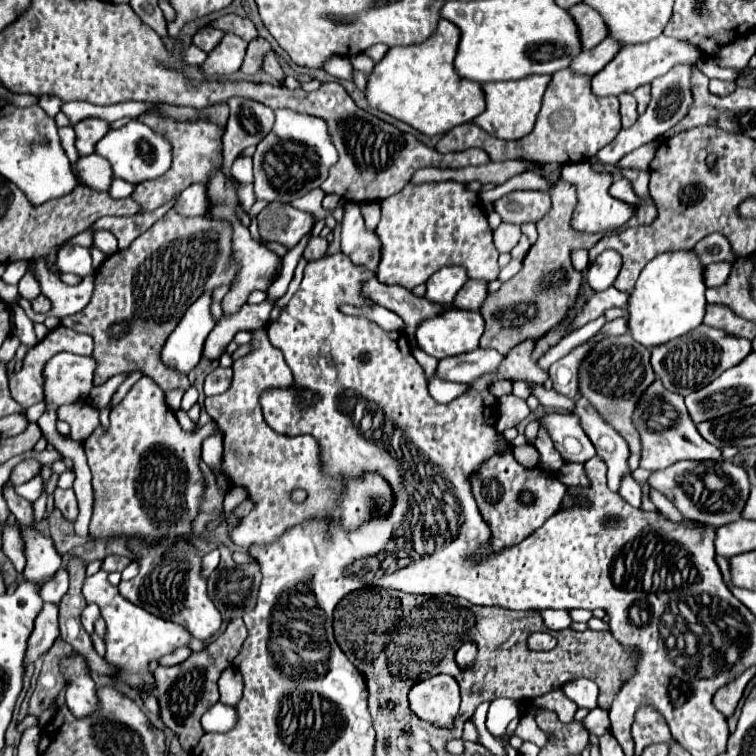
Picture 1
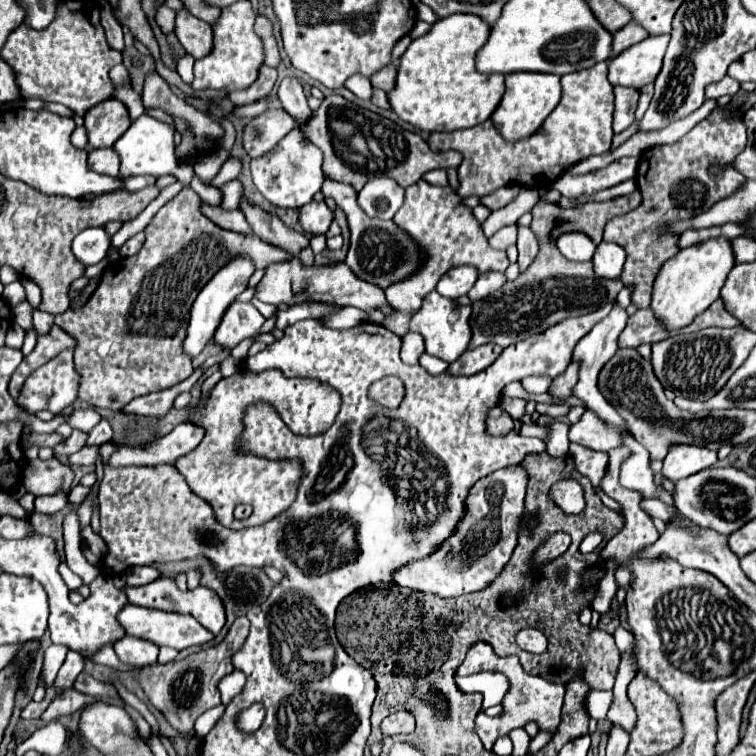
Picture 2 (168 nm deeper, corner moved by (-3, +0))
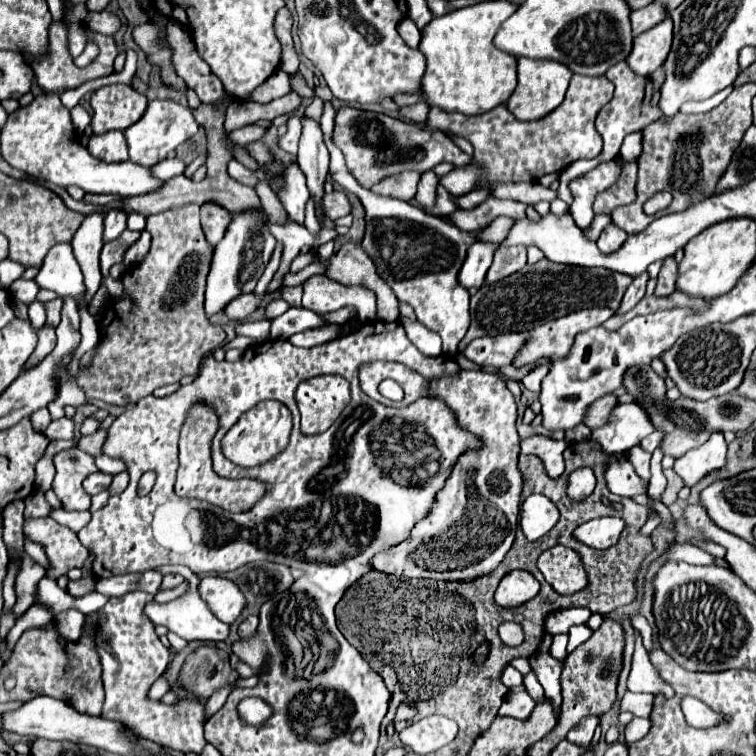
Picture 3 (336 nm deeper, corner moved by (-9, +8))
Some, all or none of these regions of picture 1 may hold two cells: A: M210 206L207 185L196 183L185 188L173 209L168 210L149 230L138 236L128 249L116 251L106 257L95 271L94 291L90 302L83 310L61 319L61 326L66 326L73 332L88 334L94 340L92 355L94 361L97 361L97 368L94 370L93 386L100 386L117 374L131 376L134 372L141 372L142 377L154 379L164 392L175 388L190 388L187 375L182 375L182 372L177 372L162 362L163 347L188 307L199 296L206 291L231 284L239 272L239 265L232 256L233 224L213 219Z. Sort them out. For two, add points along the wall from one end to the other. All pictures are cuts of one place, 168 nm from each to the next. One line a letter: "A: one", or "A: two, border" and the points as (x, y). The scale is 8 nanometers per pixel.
A: two, border (172, 209), (184, 216), (210, 217)

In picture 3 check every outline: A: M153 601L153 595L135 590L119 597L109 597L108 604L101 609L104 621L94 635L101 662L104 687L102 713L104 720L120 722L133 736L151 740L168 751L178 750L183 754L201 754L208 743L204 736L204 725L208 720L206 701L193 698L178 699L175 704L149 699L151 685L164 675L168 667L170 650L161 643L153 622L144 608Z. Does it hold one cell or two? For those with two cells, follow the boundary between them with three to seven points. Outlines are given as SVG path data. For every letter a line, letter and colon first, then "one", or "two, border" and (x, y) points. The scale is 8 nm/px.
A: one

